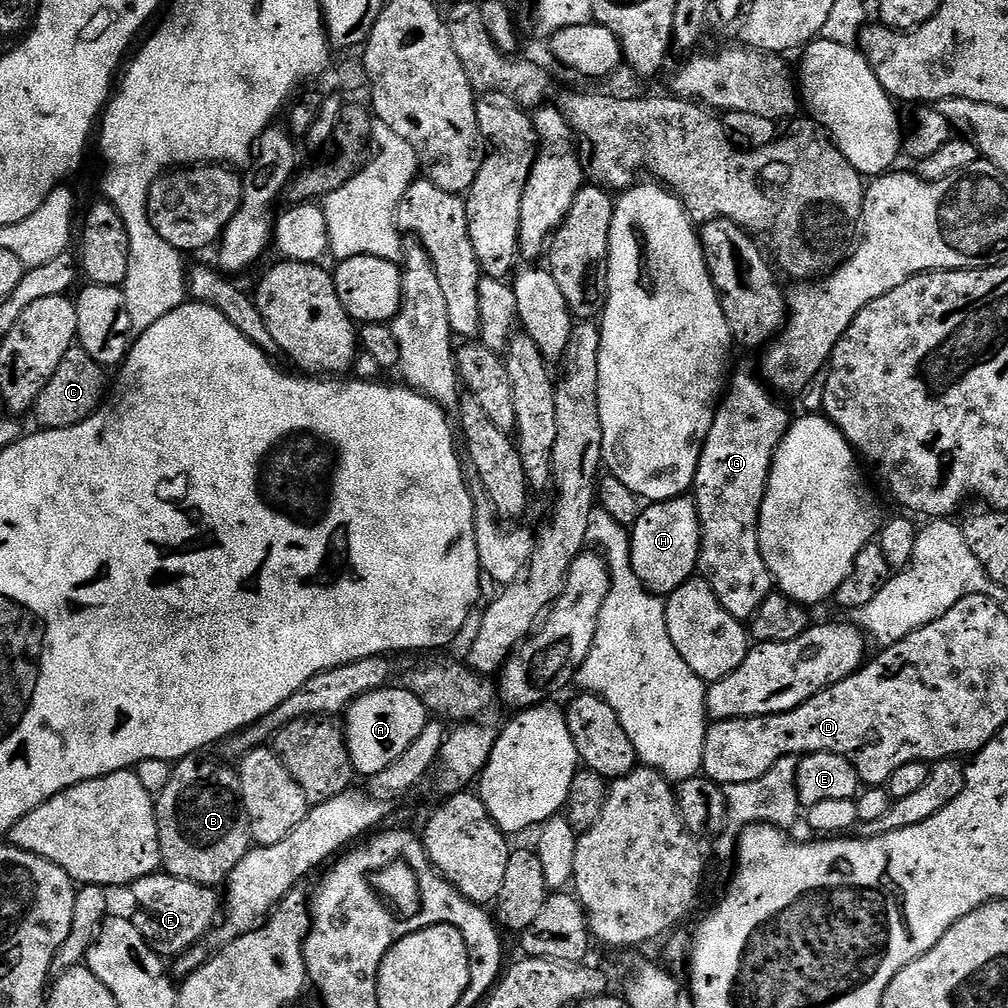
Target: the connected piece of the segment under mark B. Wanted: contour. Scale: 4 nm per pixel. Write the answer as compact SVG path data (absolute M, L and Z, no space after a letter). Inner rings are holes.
M185 758L173 767L170 783L155 797L160 858L167 875L189 880L201 886L220 886L242 862L250 850L252 835L248 833L248 819L244 813L244 803L240 800L240 777L235 771L223 768L212 760Z

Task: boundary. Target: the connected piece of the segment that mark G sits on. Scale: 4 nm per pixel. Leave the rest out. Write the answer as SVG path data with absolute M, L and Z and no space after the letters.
M755 371L736 372L730 376L726 395L721 399L712 429L704 439L704 449L698 462L694 499L700 519L700 559L698 572L712 584L718 602L736 620L751 621L752 615L762 606L768 596L773 595L774 581L760 553L760 507L766 494L768 475L772 459L788 432L790 415L779 404L777 397L770 394Z

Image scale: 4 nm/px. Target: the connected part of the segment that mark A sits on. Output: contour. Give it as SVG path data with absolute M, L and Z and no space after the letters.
M389 686L355 700L347 710L346 719L348 753L353 773L357 777L367 778L378 774L378 770L386 770L390 762L398 762L398 758L406 754L410 742L414 742L414 738L418 738L418 734L422 734L430 722L430 713L403 686Z

